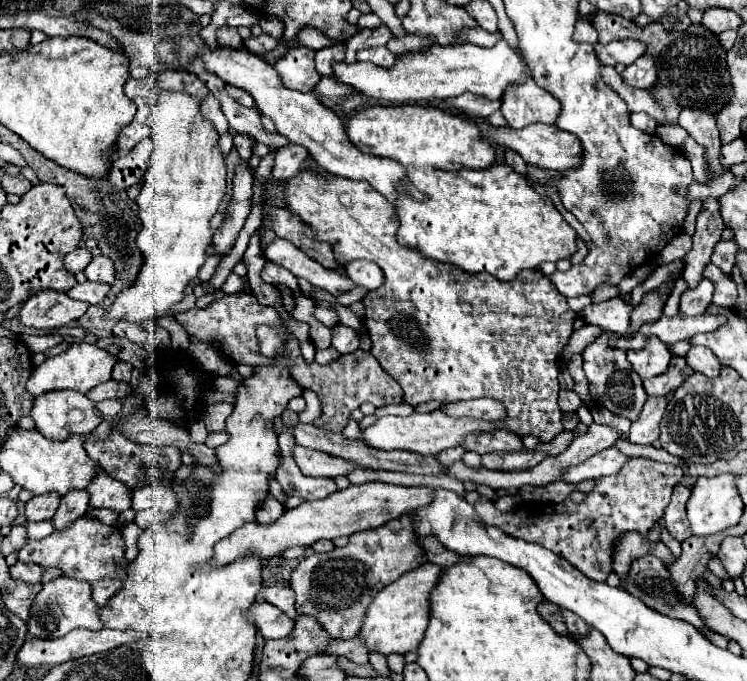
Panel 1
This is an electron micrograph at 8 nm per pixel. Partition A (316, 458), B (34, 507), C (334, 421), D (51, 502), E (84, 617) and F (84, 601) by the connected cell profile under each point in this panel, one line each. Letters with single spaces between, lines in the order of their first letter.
A
B D
C
E F

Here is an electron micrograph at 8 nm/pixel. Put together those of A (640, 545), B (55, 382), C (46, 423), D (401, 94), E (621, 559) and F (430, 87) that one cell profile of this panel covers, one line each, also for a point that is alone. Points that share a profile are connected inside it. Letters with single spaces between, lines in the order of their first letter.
A E
B
C
D F

